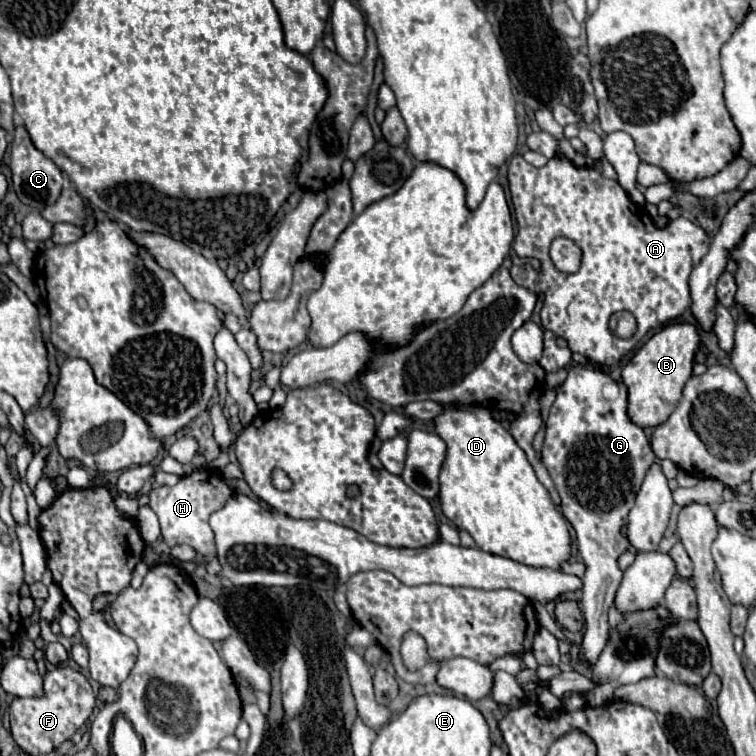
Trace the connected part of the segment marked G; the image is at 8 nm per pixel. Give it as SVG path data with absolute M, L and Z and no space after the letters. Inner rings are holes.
M581 365L569 367L567 381L559 387L557 399L545 423L545 443L541 451L541 461L555 483L555 489L561 497L561 511L577 533L579 555L587 565L581 599L581 609L585 615L583 659L595 663L607 643L607 611L615 603L615 591L619 589L619 583L623 579L623 571L619 569L617 559L631 547L631 543L627 543L627 515L635 503L635 495L643 483L649 465L655 461L655 453L651 451L647 435L627 415L627 387L597 369L587 369Z

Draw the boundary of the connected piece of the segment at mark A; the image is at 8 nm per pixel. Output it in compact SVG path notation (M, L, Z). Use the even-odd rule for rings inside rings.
M515 155L509 163L509 189L519 227L513 241L513 249L519 257L539 259L543 267L543 271L535 271L529 265L511 267L511 277L515 279L515 283L527 287L529 291L545 295L541 323L557 337L565 337L573 353L581 353L593 363L615 365L623 355L633 351L651 329L667 325L691 305L691 291L687 287L687 279L693 267L705 257L711 243L707 233L699 225L691 223L685 217L677 217L667 227L657 227L647 209L633 203L617 181L605 179L593 167L575 167L561 155L557 155L545 167L539 169L529 165L521 155ZM559 235L579 243L585 253L581 269L573 275L557 271L549 259L549 245ZM615 311L631 311L635 315L639 327L633 339L619 339L609 331L607 321Z

